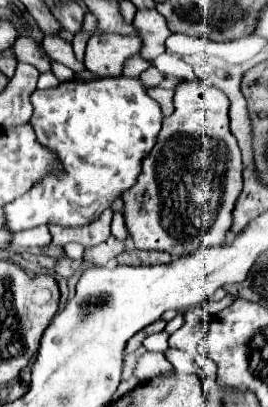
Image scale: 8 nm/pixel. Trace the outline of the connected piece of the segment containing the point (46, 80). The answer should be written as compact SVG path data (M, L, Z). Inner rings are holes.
M45 71L39 75L39 81L37 81L37 89L51 89L51 87L57 87L61 81L51 73L51 71Z

